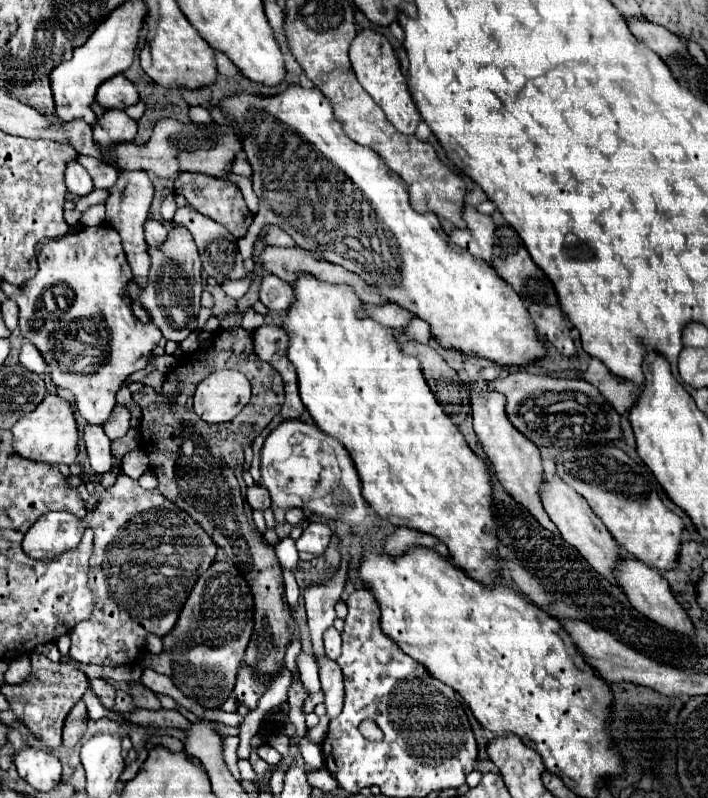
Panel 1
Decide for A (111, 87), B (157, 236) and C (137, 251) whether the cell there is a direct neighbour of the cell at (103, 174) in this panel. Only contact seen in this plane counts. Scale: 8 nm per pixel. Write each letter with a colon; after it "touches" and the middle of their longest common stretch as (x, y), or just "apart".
A: apart
B: apart
C: touches (114, 183)

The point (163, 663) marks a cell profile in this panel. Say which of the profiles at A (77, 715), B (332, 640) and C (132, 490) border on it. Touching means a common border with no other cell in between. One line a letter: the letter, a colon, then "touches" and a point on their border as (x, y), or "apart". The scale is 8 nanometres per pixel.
A: apart
B: apart
C: touches (185, 600)

